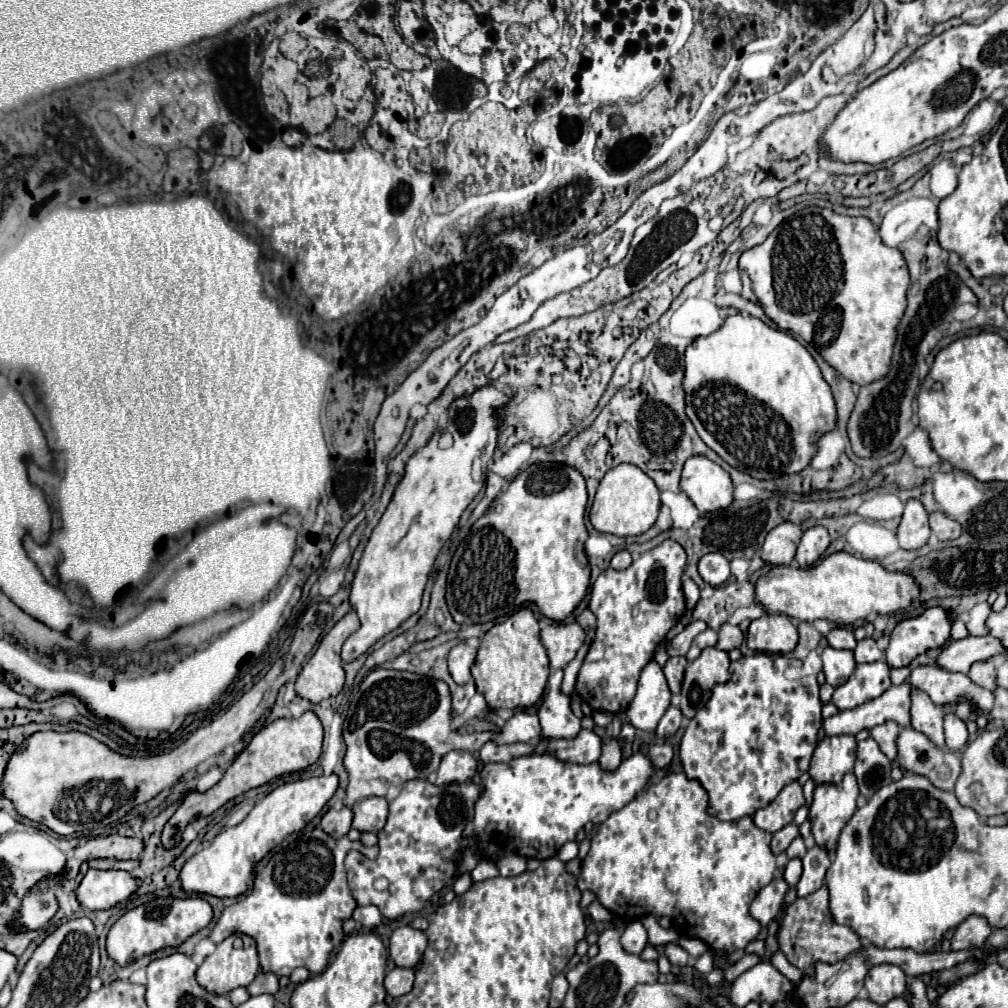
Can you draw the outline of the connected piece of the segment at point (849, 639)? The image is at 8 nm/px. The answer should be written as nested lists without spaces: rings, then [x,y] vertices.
[[[838,626],[826,634],[826,640],[828,640],[830,648],[846,648],[846,650],[856,648],[856,640],[854,640],[854,634],[850,628]]]

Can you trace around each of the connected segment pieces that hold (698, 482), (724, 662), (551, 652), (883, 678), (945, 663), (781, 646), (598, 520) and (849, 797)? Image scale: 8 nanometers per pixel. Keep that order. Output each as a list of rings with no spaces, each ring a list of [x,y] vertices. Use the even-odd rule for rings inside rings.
[[[706,456],[686,460],[680,486],[702,514],[728,508],[734,500],[730,474]]]
[[[704,648],[702,654],[686,666],[682,682],[680,710],[684,718],[696,716],[700,708],[710,700],[712,688],[730,680],[730,658],[724,650]]]
[[[552,624],[542,630],[542,644],[550,658],[550,668],[558,670],[564,668],[578,652],[578,648],[584,644],[584,630],[580,624]]]
[[[880,660],[872,664],[858,664],[848,682],[836,688],[832,704],[838,710],[850,710],[872,698],[878,698],[890,686],[890,668],[886,662]]]
[[[968,636],[964,640],[956,640],[950,642],[934,660],[936,666],[948,670],[948,672],[962,672],[968,674],[970,666],[974,662],[992,658],[996,654],[1004,654],[1004,648],[1000,646],[1000,642],[992,636]]]
[[[764,614],[752,620],[746,640],[754,652],[786,654],[798,644],[798,630],[784,614]]]
[[[618,464],[610,468],[600,480],[598,492],[590,508],[590,524],[598,532],[616,536],[640,536],[652,528],[660,510],[660,492],[652,478],[648,478],[634,464]]]
[[[848,772],[840,784],[818,784],[814,790],[814,800],[810,804],[810,824],[812,824],[812,836],[816,840],[816,846],[826,848],[830,854],[836,850],[836,840],[844,824],[852,818],[856,810],[858,800],[858,784],[856,776]]]

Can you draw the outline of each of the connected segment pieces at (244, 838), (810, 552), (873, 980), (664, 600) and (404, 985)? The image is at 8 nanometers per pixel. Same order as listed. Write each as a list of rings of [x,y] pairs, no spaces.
[[[336,774],[278,786],[252,808],[252,812],[246,816],[242,824],[220,832],[210,846],[194,854],[184,864],[184,868],[180,870],[182,890],[188,894],[208,894],[218,898],[242,896],[248,890],[248,880],[252,876],[254,866],[288,834],[300,832],[314,816],[318,816],[318,812],[332,798],[336,788],[338,788]]]
[[[814,526],[804,532],[798,552],[796,552],[796,562],[800,568],[810,568],[814,562],[820,560],[820,556],[826,552],[830,546],[830,534],[822,526]]]
[[[878,964],[868,972],[868,980],[864,980],[864,988],[868,990],[868,998],[880,1006],[898,998],[906,992],[906,974],[900,972],[894,964]]]
[[[668,538],[638,556],[626,570],[608,568],[596,578],[590,594],[590,610],[598,618],[598,628],[576,682],[576,694],[594,710],[618,714],[632,702],[642,668],[654,658],[656,646],[686,612],[682,592],[684,566],[684,548]]]
[[[394,968],[386,974],[386,990],[390,996],[402,996],[402,994],[408,994],[412,990],[412,984],[414,984],[414,972],[410,968]]]

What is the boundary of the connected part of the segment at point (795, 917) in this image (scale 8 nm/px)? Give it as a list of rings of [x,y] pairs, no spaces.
[[[822,886],[814,894],[798,898],[794,904],[786,908],[786,914],[778,930],[778,946],[786,960],[808,976],[808,972],[812,972],[814,962],[824,960],[828,964],[834,964],[836,960],[848,958],[852,952],[856,952],[856,948],[862,948],[864,944],[856,936],[856,932],[852,932],[852,928],[840,926],[832,920],[832,914],[828,910],[828,888]]]

